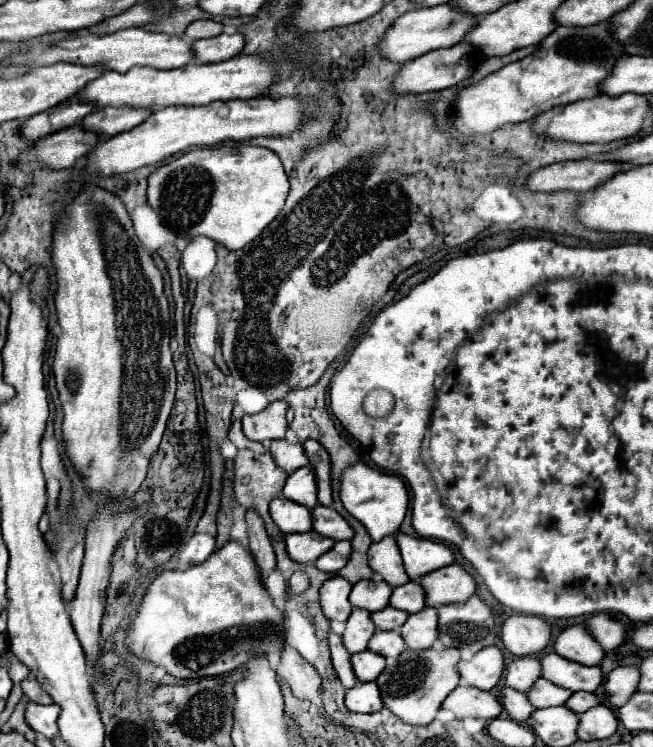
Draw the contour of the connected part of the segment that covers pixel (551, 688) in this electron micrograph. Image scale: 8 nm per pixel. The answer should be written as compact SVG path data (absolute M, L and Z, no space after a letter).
M539 679L535 681L535 685L527 691L529 701L537 707L537 709L545 709L545 707L557 707L557 705L565 705L565 701L573 695L573 691L563 689L551 681Z

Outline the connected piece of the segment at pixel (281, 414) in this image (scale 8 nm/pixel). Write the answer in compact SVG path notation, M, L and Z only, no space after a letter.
M275 401L269 407L265 407L261 413L245 415L243 433L251 441L261 441L261 443L269 443L273 439L283 439L287 427L289 427L287 417L285 417L287 409L289 409L289 405L285 401Z

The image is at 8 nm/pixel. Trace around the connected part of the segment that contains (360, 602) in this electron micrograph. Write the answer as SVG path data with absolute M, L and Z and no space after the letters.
M363 579L363 581L353 585L349 601L353 607L361 607L361 609L367 609L369 613L375 613L375 611L389 605L391 591L393 589L385 581Z

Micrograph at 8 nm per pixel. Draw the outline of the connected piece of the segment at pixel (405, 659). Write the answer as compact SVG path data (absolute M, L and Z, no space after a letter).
M407 649L399 659L389 661L383 673L375 679L381 689L381 699L387 709L411 725L427 725L439 713L447 695L459 685L457 663L461 661L459 649Z

